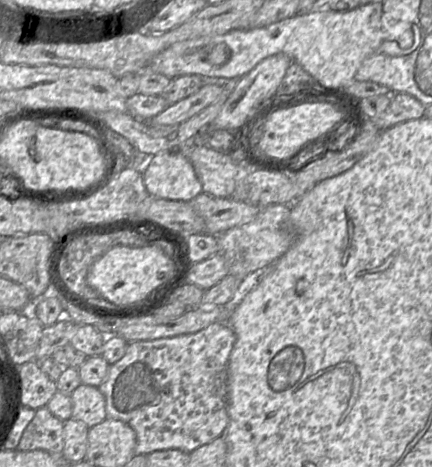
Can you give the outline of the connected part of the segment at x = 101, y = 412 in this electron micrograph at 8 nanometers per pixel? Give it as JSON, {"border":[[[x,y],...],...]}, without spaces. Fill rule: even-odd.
{"border":[[[81,384],[70,395],[72,402],[72,418],[82,421],[91,428],[106,417],[105,398],[98,389],[91,385]]]}

